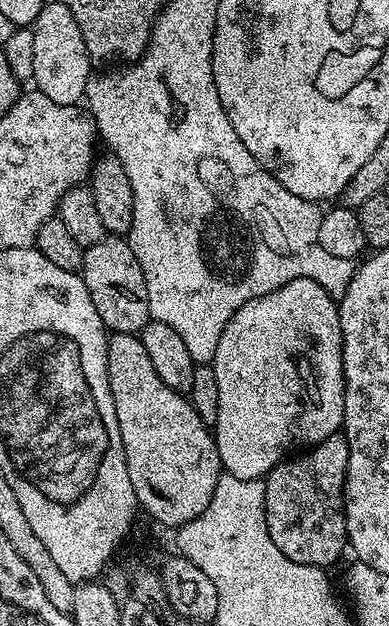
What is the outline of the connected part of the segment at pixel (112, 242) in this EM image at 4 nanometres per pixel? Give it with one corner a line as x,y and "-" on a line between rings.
107,235
100,243
85,249
80,276
110,333
141,334
143,327
152,319
148,307
148,287
144,283
144,271
140,271
140,263
125,236

